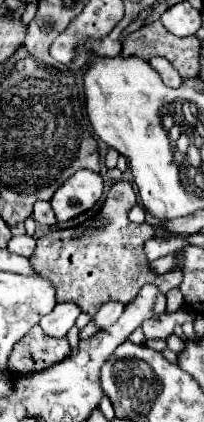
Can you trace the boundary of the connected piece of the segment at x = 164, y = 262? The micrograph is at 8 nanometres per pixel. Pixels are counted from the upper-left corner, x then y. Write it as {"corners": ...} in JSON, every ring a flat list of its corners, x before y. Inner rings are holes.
{"corners":[[169,254,169,256,163,256,155,262,151,262,151,268,155,268,155,272,167,272,175,266,175,254]]}

